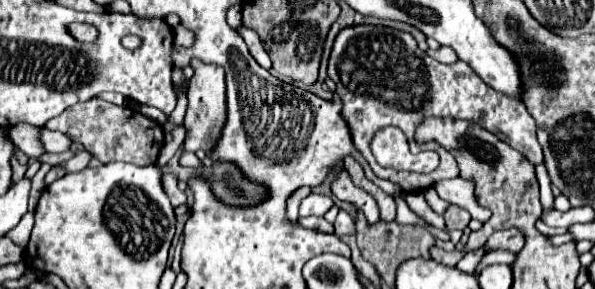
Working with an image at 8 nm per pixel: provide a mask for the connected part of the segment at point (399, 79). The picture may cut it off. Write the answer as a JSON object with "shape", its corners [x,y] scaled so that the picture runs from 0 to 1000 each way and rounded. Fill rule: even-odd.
{"shape":[[[590,87],[566,114],[553,232],[553,266],[566,287],[566,329],[576,343],[576,405],[583,412],[597,509],[613,536],[624,585],[634,612],[671,633],[677,661],[697,661],[731,640],[745,619],[761,619],[771,606],[771,578],[758,529],[738,516],[734,495],[721,488],[701,502],[694,488],[694,453],[701,426],[714,405],[778,405],[785,419],[798,419],[812,433],[818,453],[839,467],[862,516],[876,522],[896,571],[913,564],[909,502],[899,460],[899,419],[889,398],[886,370],[872,343],[859,343],[842,315],[822,301],[785,218],[768,211],[765,225],[745,225],[724,204],[714,176],[701,163],[701,142],[691,114],[644,93],[644,87]],[[644,439],[671,439],[694,516],[724,516],[741,543],[741,571],[721,599],[681,599],[664,585],[640,578],[620,502],[630,453]]]}

